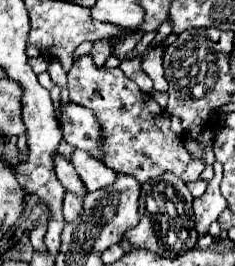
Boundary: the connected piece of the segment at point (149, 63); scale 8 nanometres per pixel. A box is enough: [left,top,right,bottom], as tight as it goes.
[142,41,168,91]

